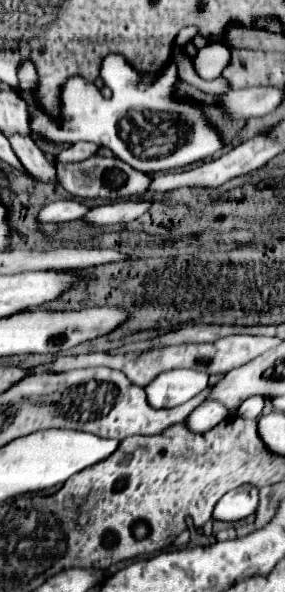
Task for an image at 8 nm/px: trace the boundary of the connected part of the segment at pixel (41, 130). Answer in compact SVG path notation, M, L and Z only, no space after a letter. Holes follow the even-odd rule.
M110 54L104 58L100 72L104 86L108 86L101 89L102 94L94 84L82 80L80 76L70 78L62 92L62 116L58 122L50 122L50 116L44 114L32 100L32 90L36 88L34 66L26 60L18 68L18 78L22 86L20 96L26 100L28 110L32 112L32 132L58 144L72 144L56 156L56 162L82 162L88 156L94 156L96 150L102 146L112 150L114 156L118 156L138 172L154 174L160 170L194 164L222 148L222 138L202 118L200 110L196 112L194 106L174 100L174 84L178 80L174 60L170 60L166 68L160 70L160 74L136 74L124 56ZM152 112L164 112L168 116L152 116ZM170 120L174 124L166 124Z

